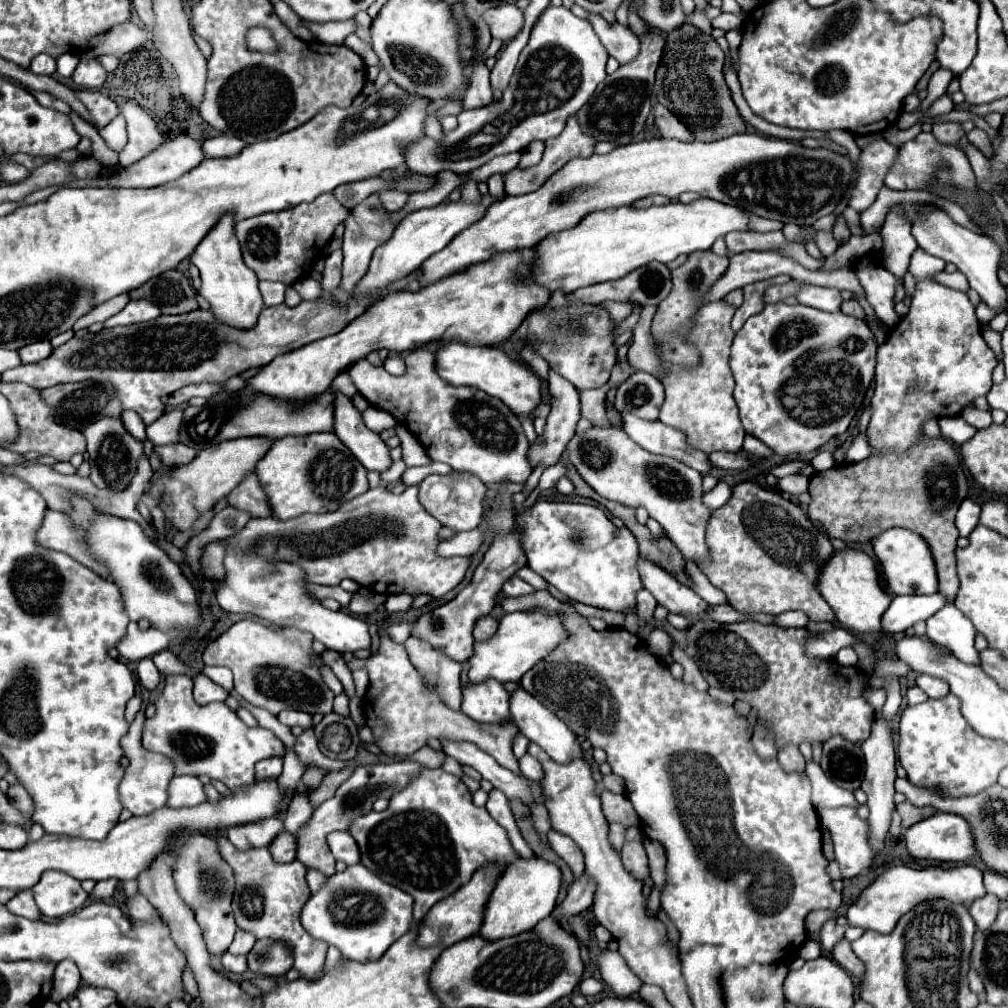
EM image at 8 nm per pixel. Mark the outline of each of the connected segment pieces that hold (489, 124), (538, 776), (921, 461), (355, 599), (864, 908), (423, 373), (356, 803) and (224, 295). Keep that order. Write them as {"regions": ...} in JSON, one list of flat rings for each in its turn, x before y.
{"regions":[[[549,5,535,21,529,43,521,51,509,89,505,89,501,101,495,101,487,109,459,113,457,129,443,131,441,141,423,135,417,141,403,143,401,151,407,169,419,175,437,175,445,169,469,173,497,155,523,151,535,139,557,137,567,117,575,115,607,77,607,59,609,55,589,21,575,17,565,7]],[[528,753,519,759,519,766,523,775,533,781,539,782,543,778,543,769,537,759]],[[921,435,915,445,911,445,903,453,873,453,867,459,859,463,841,463,835,465,827,471,819,471,811,477,809,481,809,495,811,495,811,505,809,505,809,517,821,521,831,537,837,537,847,543,865,543,873,539,877,533,889,529,889,527,903,527,909,531,915,531,925,539,933,553,933,561,937,567,937,579,939,579,939,591,949,603,953,603,957,591,959,591,959,579,955,571,955,541,959,537,957,527,955,527,955,513,961,505,961,501,967,495,967,477,963,473,959,455,947,439,939,437,927,437]],[[353,593,351,601,347,605,347,611,355,613,355,615,365,615,365,613,373,613,375,607,381,603,385,603,385,595,371,595,371,599,365,599,363,595]],[[897,865,887,869,883,875,879,875,861,895,857,901,847,909,847,923,851,927,861,927,865,931,877,931,877,933,891,933,895,923,903,913,913,909,917,901,923,901,925,897,945,897,949,901,961,901,971,903,977,897,985,895,981,869,973,865,961,865,961,867,929,867,929,869,911,869,907,865]],[[415,349,405,357,405,365,405,373,395,377,383,367,373,367,367,359,361,359,353,363,347,373,371,405,387,409,399,425,407,427,407,431,419,439,431,461,447,463,455,471,473,473,485,485,527,481,531,475,531,465,527,461,529,443,519,419,501,399,475,387,455,387,443,381,435,373,433,351]],[[401,761,401,763,377,763,377,765,363,765,357,767,355,773,335,791,335,795,331,799,327,799,325,803,321,803,311,819,295,833,295,841,297,841,297,859,305,865,305,867,313,867,313,869,321,869,323,875,333,875,335,873,335,857,329,853,327,847,327,835,333,831,349,831,353,819,367,815,371,811,373,801,377,801,379,797,389,799,395,789,403,789,407,785,407,781,411,777,415,777,419,773,423,765,413,763,413,761]],[[225,213,215,227,201,239,201,243,195,247,191,255,191,263,201,273,201,295,209,301,211,311,219,321,225,321,227,325,249,329,253,323,257,323,257,315,263,309,261,293,257,287,255,273,243,263,241,247,235,237,235,215]]]}

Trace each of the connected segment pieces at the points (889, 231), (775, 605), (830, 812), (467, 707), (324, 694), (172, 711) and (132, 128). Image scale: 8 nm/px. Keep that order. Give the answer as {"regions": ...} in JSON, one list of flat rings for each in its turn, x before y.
{"regions":[[[891,211,879,233,883,237,883,249,881,249,883,265,900,279,894,299,904,299,906,293,903,275,907,273,913,251,919,247,911,235,911,221,897,215,897,211]],[[745,481,733,487,731,499,713,511,707,525,709,561,701,565,707,579,727,593,729,603,745,613,761,611,781,615,785,611,805,611,811,621,835,619,829,605,813,589,819,565,833,553,829,539,817,531,805,511,783,499,777,491,767,491]],[[855,807,821,809,819,819,831,833,843,877,855,877,871,867,875,849,869,845,869,825,857,815]],[[461,675,461,711,478,723,498,724,511,720,509,693,499,681,483,681,481,685,469,685]],[[243,619,207,645,203,661,205,665,229,667,235,677,235,691,247,703,267,709,273,715,283,709,327,715,333,711,335,695,321,677,323,661,321,655,311,649,311,643,313,635,301,629,281,627,273,631,263,623]],[[183,675,167,677,161,697,155,701,157,713,143,727,143,747,173,759,175,775,209,775,236,791,254,782,255,765,262,758,285,757,285,745,273,733,263,727,249,729,225,703,197,705,191,691,193,679]],[[125,101,121,105,121,115,127,121,129,143,119,153,119,161,123,167,129,167,155,151,163,143,163,135,157,131,153,117,135,101]]]}

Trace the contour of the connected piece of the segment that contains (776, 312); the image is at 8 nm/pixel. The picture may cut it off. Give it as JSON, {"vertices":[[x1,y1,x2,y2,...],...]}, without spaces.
{"vertices":[[765,305,763,313,749,317,737,331,729,357,737,381,735,401,745,431,783,457,811,453,831,437,845,433,873,381,875,351,875,337,865,321,843,313,825,313,807,305]]}

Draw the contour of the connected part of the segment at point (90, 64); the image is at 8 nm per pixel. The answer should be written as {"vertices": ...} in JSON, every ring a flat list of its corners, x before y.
{"vertices":[[89,51,81,53,79,65,73,73,73,83,81,89,99,89,107,79,107,71]]}

